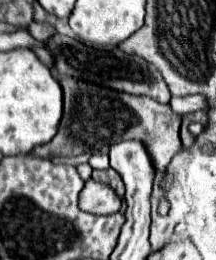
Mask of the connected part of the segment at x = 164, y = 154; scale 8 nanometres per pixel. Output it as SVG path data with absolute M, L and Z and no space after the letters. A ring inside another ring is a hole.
M72 76L58 78L64 94L64 114L56 136L46 144L34 148L30 154L38 158L54 156L80 156L84 152L96 152L100 146L112 146L122 140L140 140L158 172L166 172L172 158L182 150L180 124L182 116L176 114L170 104L156 102L148 96L134 96L118 92L106 86L98 86Z

